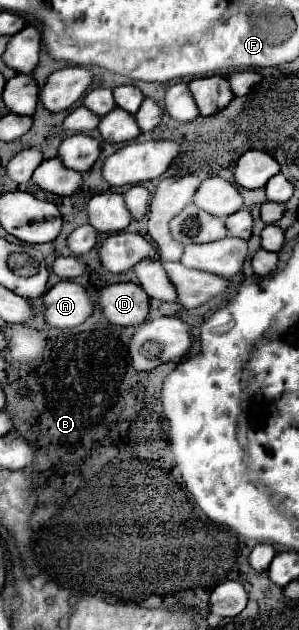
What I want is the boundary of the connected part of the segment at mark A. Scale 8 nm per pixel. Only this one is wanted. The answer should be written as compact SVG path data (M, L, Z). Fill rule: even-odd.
M59 281L41 297L45 311L43 321L53 329L81 325L93 311L87 291L73 281Z

